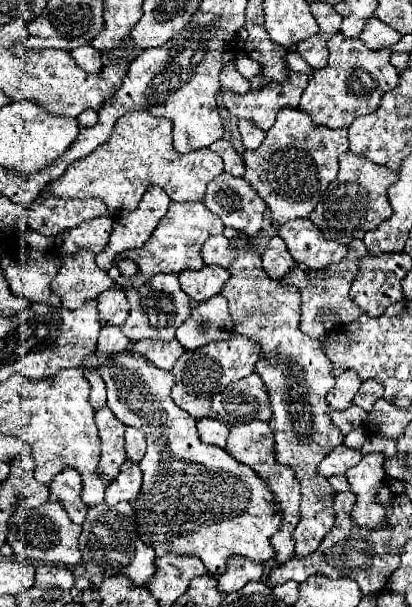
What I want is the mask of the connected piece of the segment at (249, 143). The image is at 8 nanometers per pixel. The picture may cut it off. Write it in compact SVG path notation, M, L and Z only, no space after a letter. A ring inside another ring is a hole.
M240 121L238 127L240 127L240 135L242 135L244 149L246 149L246 151L258 149L260 143L264 141L266 133L264 133L264 131L258 131L258 127L254 127L254 123L246 123L246 121Z

